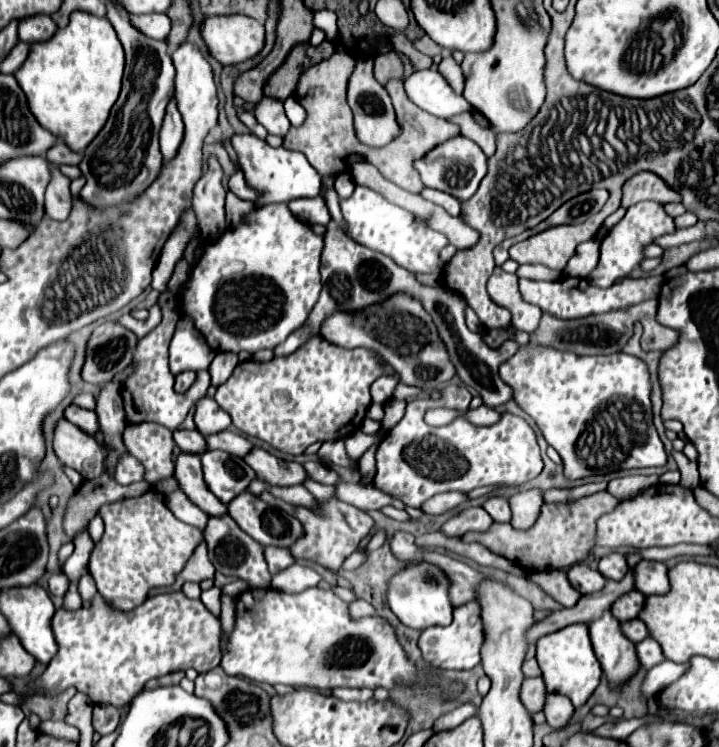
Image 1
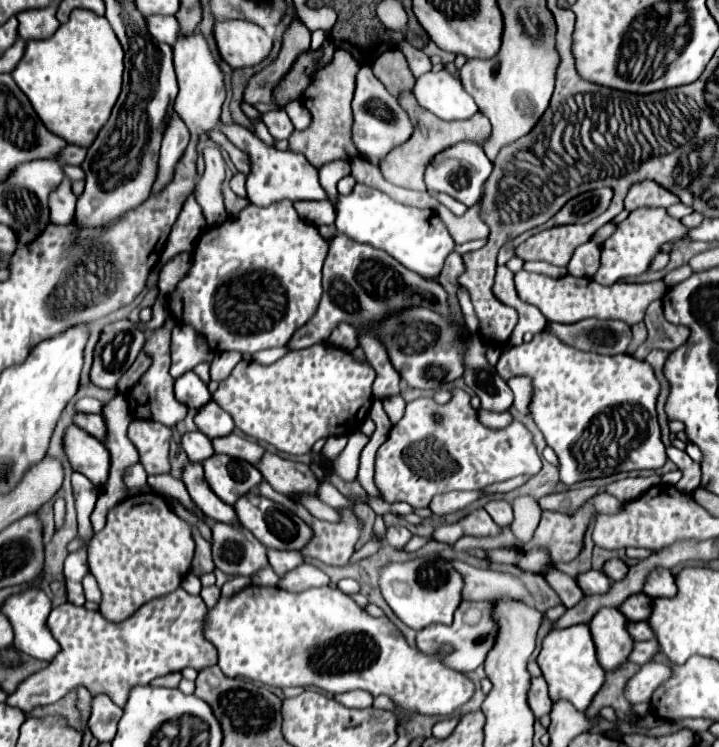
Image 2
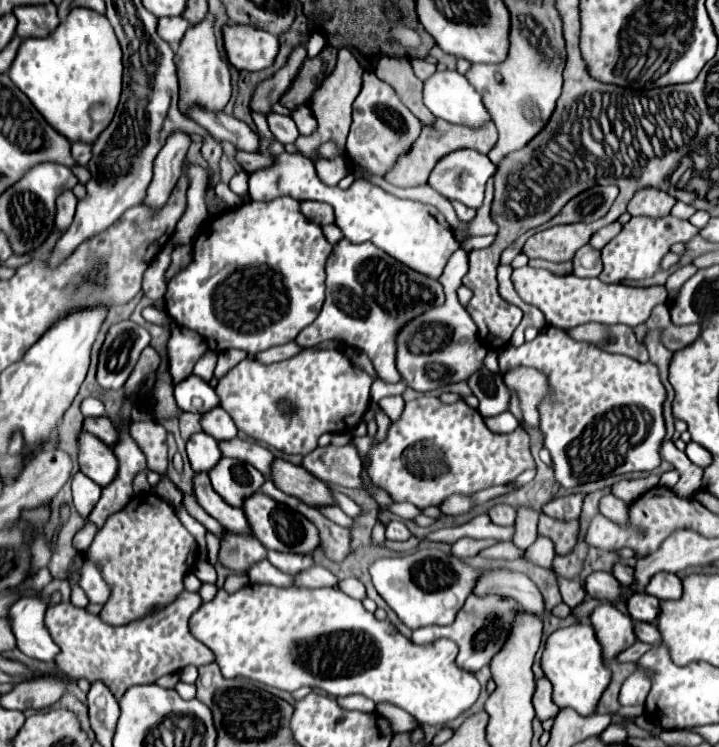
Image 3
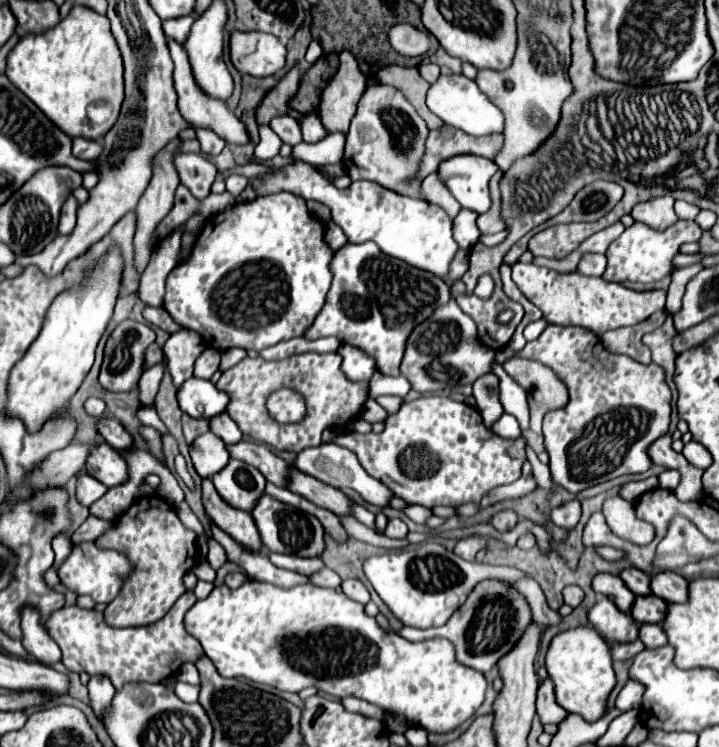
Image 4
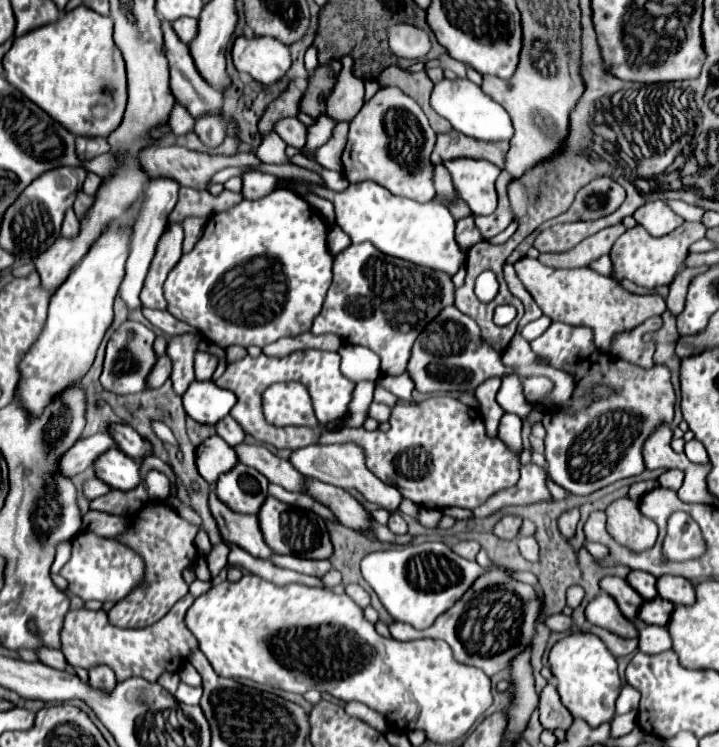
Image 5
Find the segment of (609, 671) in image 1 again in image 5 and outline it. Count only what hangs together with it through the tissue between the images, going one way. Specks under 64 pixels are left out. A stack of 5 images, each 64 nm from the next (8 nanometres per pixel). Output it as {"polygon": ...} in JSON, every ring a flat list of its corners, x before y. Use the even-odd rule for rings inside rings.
{"polygon":[[600,592,588,606,586,606,586,620,594,626,602,626,610,630,612,634,618,634,622,638,638,638,636,626,626,620,616,606,614,598,606,592]]}

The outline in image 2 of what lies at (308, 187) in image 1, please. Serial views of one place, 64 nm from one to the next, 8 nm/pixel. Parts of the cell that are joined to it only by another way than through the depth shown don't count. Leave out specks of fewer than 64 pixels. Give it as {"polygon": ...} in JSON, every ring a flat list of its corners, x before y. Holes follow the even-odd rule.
{"polygon":[[218,122,216,130,220,130,234,146,238,146,240,150,244,150,250,158,252,158,252,172,248,174,246,180,246,190,248,190,248,200,256,206,268,206,270,202,278,202,278,200,328,200,326,190,320,186,318,182,318,170,302,156,296,154,292,150,276,150,266,146,252,130,240,126,240,124,224,124]]}

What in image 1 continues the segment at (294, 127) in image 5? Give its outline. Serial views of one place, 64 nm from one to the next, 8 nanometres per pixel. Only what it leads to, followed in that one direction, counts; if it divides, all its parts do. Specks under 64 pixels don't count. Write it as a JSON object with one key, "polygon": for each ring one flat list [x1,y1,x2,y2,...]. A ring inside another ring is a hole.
{"polygon":[[264,98,254,112,256,120,268,130,268,134,276,134,280,138,286,136,286,132,290,130,290,120,284,114,284,106,278,100,272,98]]}

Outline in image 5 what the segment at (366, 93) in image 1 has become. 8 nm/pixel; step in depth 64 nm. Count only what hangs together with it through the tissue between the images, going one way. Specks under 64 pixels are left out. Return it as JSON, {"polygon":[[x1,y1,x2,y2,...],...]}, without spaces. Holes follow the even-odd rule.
{"polygon":[[380,88,350,122,348,144,342,152,344,176,352,184,372,180,392,194,406,196,416,202,430,202,436,196,434,164,430,160,434,144,436,132,420,104,400,88]]}

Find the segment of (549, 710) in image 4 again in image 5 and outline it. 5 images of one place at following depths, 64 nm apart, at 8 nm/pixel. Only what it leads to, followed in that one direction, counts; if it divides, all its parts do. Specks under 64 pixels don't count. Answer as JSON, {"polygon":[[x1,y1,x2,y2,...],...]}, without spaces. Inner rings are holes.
{"polygon":[[548,684,542,694,540,694,540,722,546,730,568,730,570,724,574,722,572,714,566,710,566,706,562,704,556,688,552,684]]}

